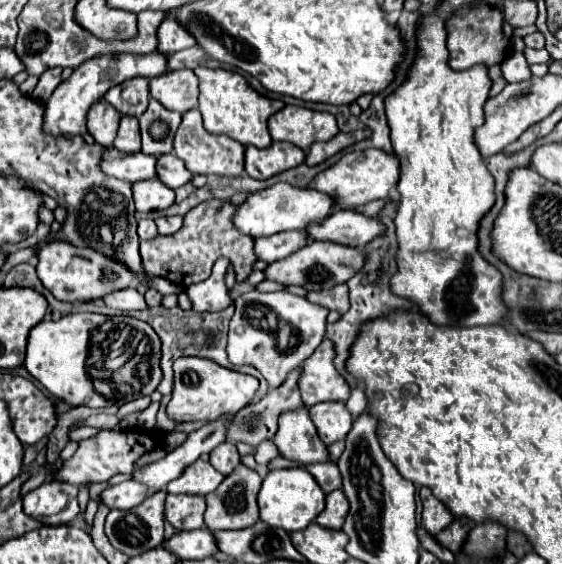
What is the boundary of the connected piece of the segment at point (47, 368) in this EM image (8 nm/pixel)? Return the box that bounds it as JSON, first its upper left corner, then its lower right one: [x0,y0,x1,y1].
[25,314,109,408]

